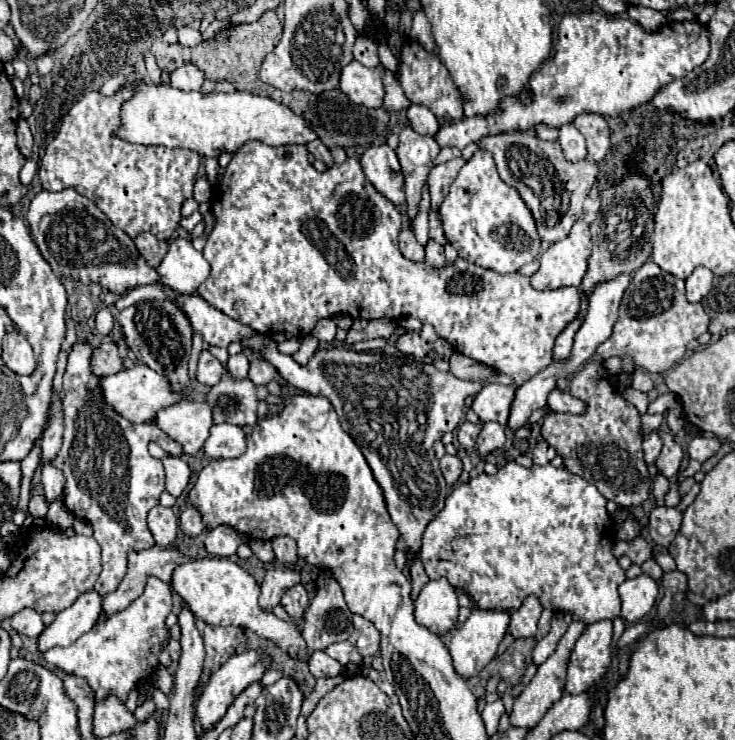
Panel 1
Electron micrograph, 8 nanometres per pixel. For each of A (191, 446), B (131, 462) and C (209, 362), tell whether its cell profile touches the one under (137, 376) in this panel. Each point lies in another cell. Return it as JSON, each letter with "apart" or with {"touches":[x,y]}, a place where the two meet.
{"A":{"touches":[169,405]},"B":{"touches":[115,409]},"C":"apart"}

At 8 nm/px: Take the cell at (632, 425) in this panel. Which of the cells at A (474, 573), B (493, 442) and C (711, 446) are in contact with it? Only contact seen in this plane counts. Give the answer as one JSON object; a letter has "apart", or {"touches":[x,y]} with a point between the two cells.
{"A":{"touches":[586,480]},"B":"apart","C":"apart"}

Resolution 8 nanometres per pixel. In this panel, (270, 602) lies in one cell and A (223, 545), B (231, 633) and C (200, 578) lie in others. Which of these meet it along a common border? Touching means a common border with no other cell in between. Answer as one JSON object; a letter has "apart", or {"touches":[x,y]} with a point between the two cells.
{"A":"apart","B":"apart","C":{"touches":[258,600]}}

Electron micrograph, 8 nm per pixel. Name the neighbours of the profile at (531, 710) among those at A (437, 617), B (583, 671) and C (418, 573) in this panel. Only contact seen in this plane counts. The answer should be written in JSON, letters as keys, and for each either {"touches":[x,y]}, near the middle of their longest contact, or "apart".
{"A":"apart","B":{"touches":[569,657]},"C":"apart"}

